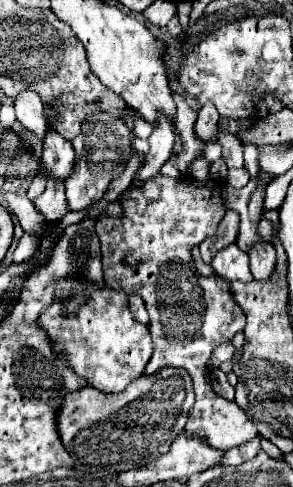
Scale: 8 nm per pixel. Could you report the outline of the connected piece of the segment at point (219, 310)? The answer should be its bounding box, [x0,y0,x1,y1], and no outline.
[96,174,258,451]

